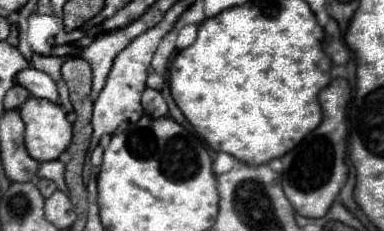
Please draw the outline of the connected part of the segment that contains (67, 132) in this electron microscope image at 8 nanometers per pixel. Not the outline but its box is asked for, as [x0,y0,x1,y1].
[20,97,72,163]

